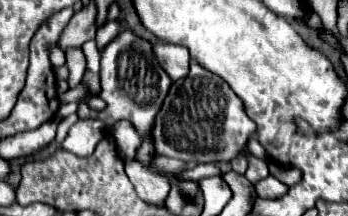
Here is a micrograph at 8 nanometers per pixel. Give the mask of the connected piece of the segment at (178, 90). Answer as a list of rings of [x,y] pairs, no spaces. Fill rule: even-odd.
[[[191,59],[189,73],[175,81],[155,119],[153,141],[159,155],[181,159],[185,163],[233,161],[247,151],[247,141],[255,133],[255,123],[245,115],[241,99],[231,87],[211,71]]]

